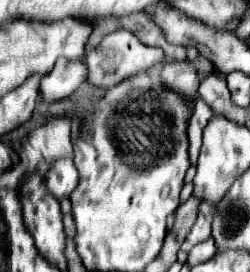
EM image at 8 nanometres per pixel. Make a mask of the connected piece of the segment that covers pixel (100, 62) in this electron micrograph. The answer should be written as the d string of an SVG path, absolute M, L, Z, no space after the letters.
M119 29L111 35L107 35L93 51L87 53L87 57L85 57L87 81L95 87L113 87L113 85L121 83L123 79L127 79L129 75L147 71L149 67L153 67L159 61L163 61L163 51L161 49L147 47L131 31Z

